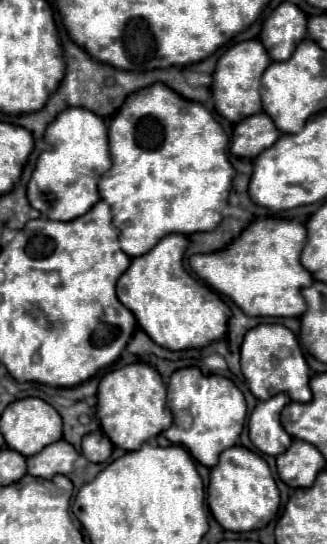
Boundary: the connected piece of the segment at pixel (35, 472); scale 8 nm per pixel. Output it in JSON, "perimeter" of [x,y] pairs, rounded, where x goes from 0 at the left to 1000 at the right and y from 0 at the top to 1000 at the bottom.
{"perimeter":[[[196,807],[135,822],[104,840],[86,840],[86,869],[98,877],[159,881],[165,873],[208,873],[226,866],[226,847],[239,844],[232,825]]]}

